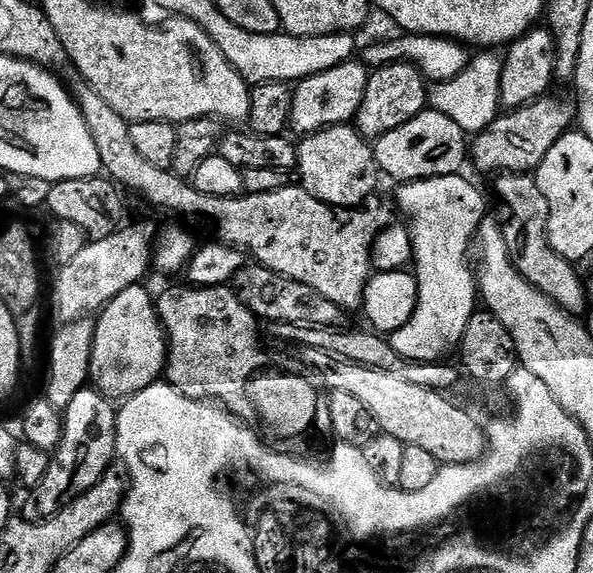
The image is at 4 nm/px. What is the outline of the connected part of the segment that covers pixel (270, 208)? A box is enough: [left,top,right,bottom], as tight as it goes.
[65,69,393,311]

